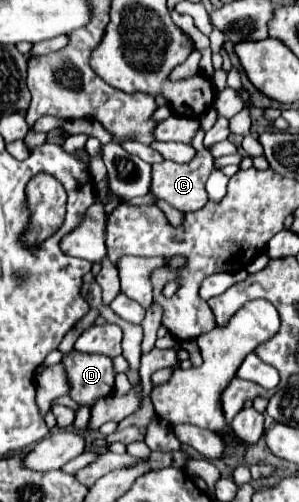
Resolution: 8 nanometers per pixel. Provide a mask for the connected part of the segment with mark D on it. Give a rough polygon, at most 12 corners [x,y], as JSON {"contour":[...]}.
{"contour":[[71,351],[63,357],[71,397],[95,405],[113,393],[111,357]]}

